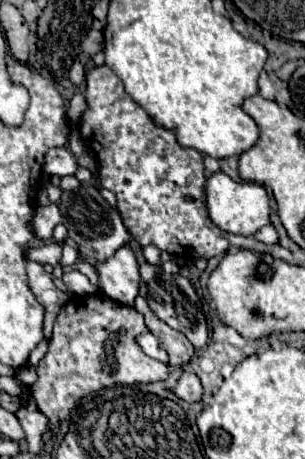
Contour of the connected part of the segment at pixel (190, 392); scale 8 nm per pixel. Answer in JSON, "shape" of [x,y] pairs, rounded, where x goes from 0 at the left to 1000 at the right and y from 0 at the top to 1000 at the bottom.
{"shape":[[[603,810],[570,845],[570,858],[610,876],[649,876],[662,867],[662,837],[636,810]]]}

